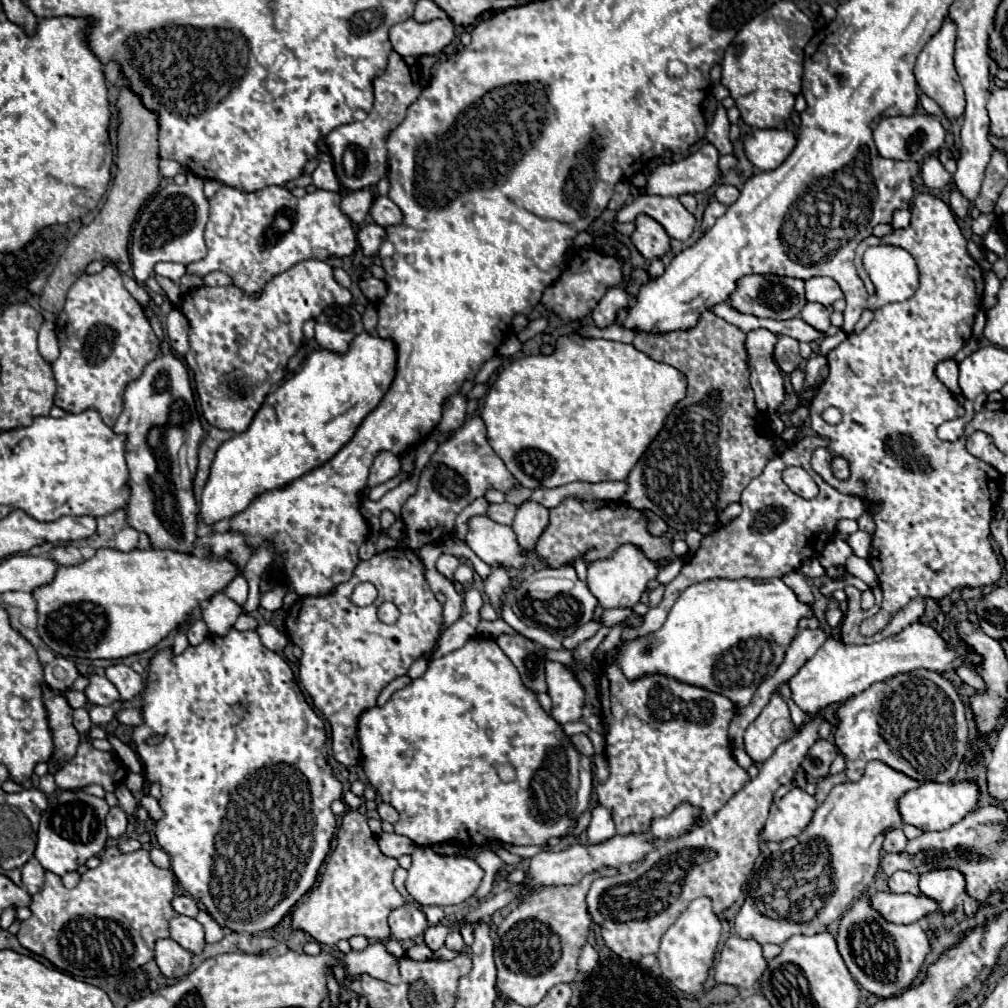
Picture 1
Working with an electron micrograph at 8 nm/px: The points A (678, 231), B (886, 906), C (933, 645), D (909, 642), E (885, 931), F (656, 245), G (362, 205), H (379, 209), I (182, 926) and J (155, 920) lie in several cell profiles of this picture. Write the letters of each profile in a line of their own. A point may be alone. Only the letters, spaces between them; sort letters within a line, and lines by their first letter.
A
B
C D
E
F
G
H
I
J

